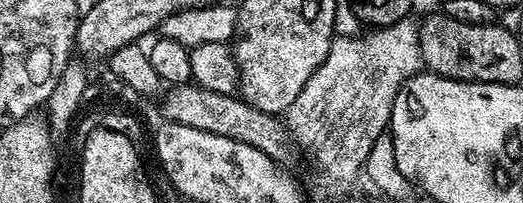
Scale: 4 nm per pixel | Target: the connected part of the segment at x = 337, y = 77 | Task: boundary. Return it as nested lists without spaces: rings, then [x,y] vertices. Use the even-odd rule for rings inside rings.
[[[406,18],[386,28],[373,28],[366,32],[369,32],[366,36],[358,34],[352,38],[337,36],[334,39],[327,58],[315,70],[315,74],[307,78],[307,86],[299,90],[299,98],[291,102],[289,111],[283,116],[292,139],[313,152],[314,162],[329,180],[353,180],[357,172],[359,176],[371,154],[371,146],[375,146],[377,139],[388,129],[393,99],[401,89],[401,83],[416,76],[423,68],[419,46],[421,29],[416,19]]]

